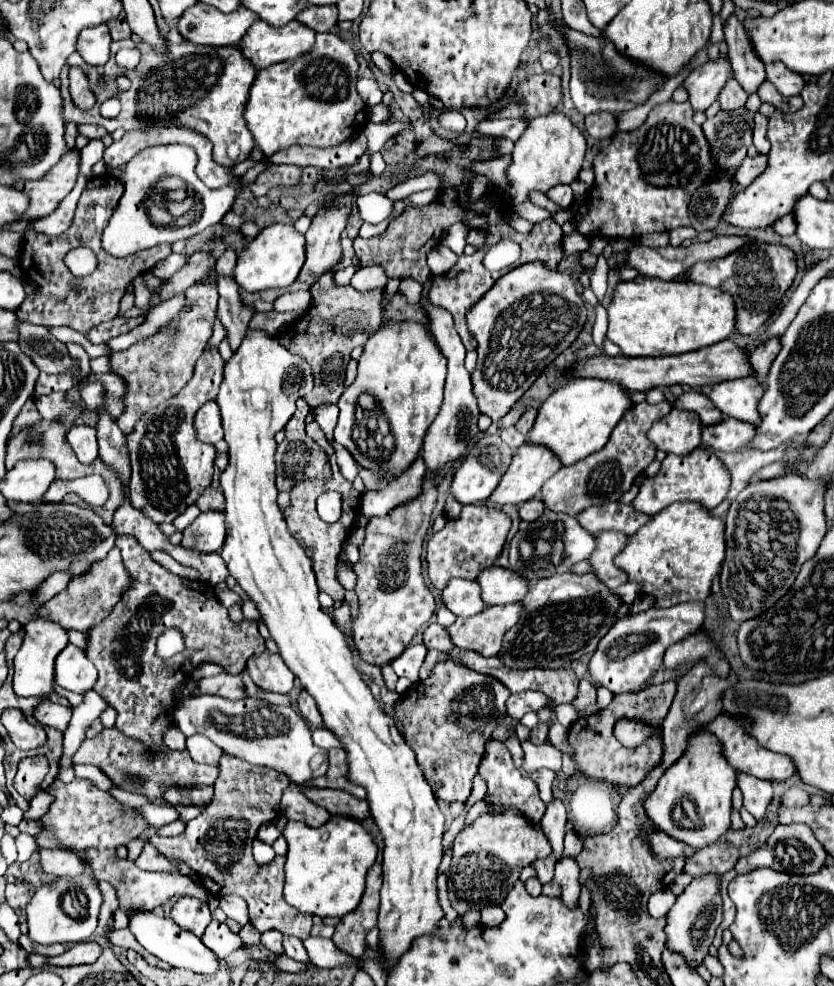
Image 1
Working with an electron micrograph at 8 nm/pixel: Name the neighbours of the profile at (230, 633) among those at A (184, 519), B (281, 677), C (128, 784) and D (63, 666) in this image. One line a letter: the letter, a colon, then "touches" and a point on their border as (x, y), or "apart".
A: apart
B: touches (250, 656)
C: touches (134, 738)
D: touches (94, 667)

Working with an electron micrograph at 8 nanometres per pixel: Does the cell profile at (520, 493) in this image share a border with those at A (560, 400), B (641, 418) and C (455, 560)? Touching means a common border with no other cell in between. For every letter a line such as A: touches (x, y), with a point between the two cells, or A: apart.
A: touches (547, 450)
B: touches (546, 480)
C: touches (491, 505)

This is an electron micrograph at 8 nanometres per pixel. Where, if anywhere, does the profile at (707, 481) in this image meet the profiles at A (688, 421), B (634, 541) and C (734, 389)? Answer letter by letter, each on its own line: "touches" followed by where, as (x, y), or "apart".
A: touches (683, 455)
B: touches (681, 501)
C: apart

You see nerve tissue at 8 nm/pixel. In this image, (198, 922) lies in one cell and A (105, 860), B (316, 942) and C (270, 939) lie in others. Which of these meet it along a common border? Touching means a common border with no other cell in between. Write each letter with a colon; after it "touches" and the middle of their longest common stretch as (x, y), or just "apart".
A: touches (191, 897)
B: apart
C: apart

